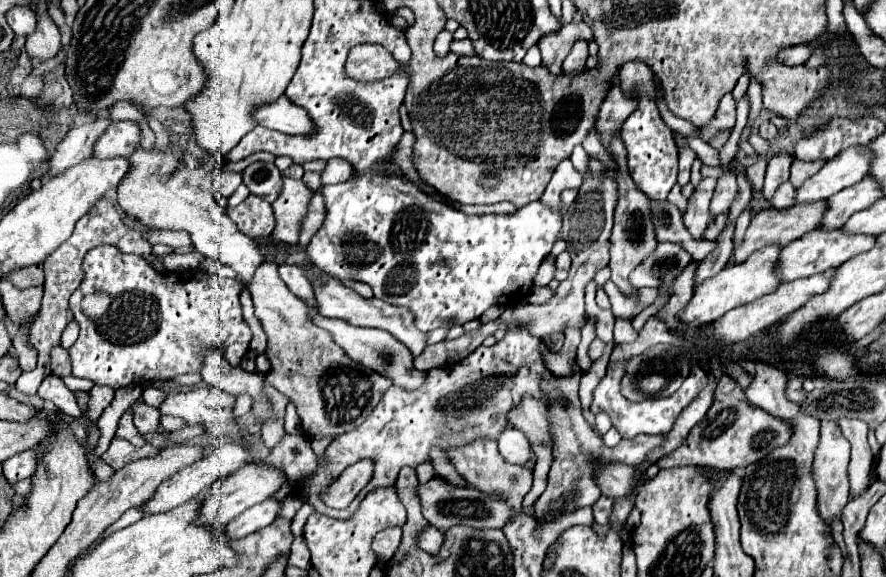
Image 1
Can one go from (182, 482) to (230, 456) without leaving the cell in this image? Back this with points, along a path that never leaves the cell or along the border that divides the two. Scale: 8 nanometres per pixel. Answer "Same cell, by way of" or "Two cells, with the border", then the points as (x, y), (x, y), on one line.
Same cell, by way of (206, 469)

